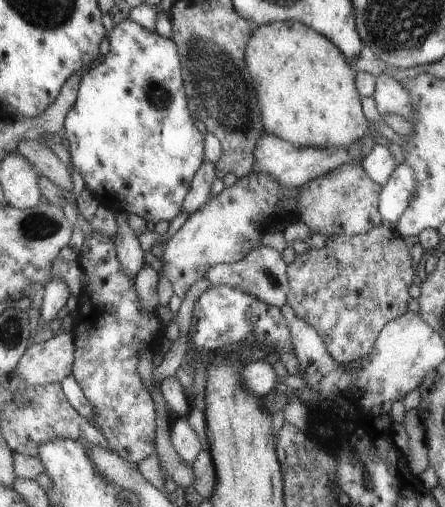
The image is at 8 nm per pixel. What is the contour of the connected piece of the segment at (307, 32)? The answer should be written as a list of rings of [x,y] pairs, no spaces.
[[[273,21],[269,24],[258,25],[252,37],[248,40],[248,46],[245,48],[245,54],[248,52],[246,60],[247,69],[252,74],[254,82],[258,82],[258,98],[260,98],[259,107],[261,108],[261,119],[263,120],[263,128],[266,134],[272,134],[280,139],[285,139],[288,143],[293,143],[298,147],[348,147],[348,144],[358,141],[366,133],[369,133],[366,127],[367,120],[362,116],[360,110],[360,100],[358,100],[359,92],[354,88],[354,72],[352,68],[346,64],[346,58],[338,51],[337,46],[328,38],[318,31],[314,31],[312,27],[305,26],[304,23],[297,21],[282,22]]]

